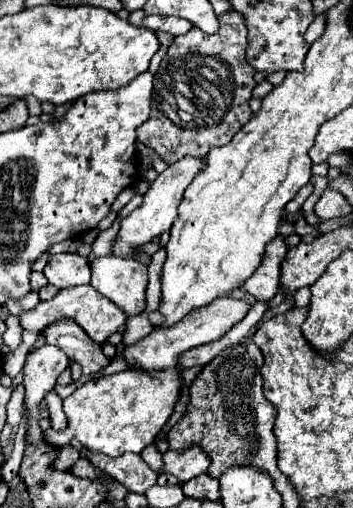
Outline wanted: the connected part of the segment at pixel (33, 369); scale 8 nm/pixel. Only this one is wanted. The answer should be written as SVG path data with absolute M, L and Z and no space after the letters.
M42 345L36 351L30 351L26 357L26 365L24 365L24 387L26 387L26 397L24 397L24 405L26 405L26 443L32 445L44 445L48 443L44 437L44 431L40 427L40 419L42 419L42 407L40 403L44 401L46 393L50 393L56 385L58 375L68 367L68 357L54 345Z

